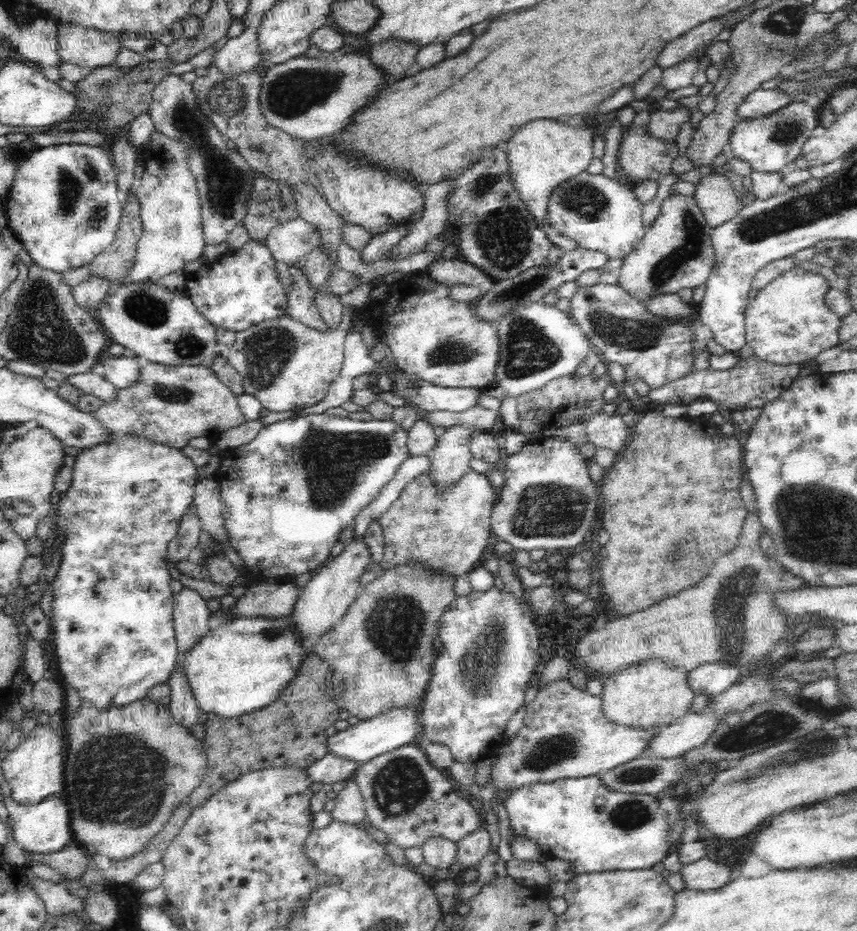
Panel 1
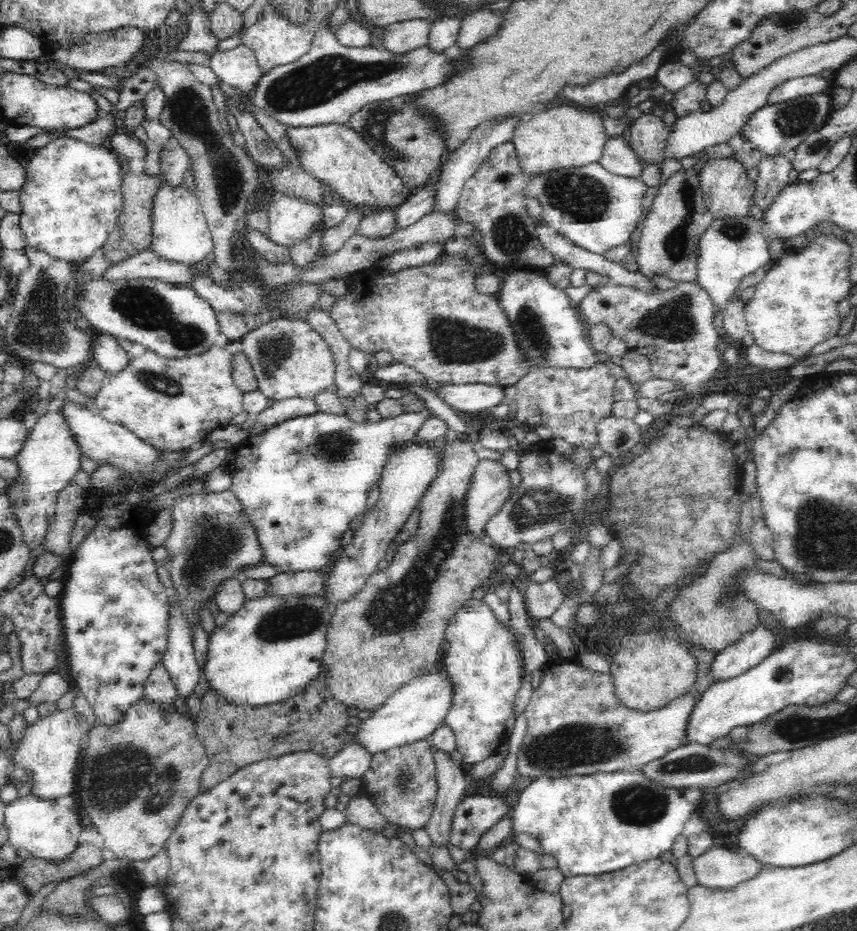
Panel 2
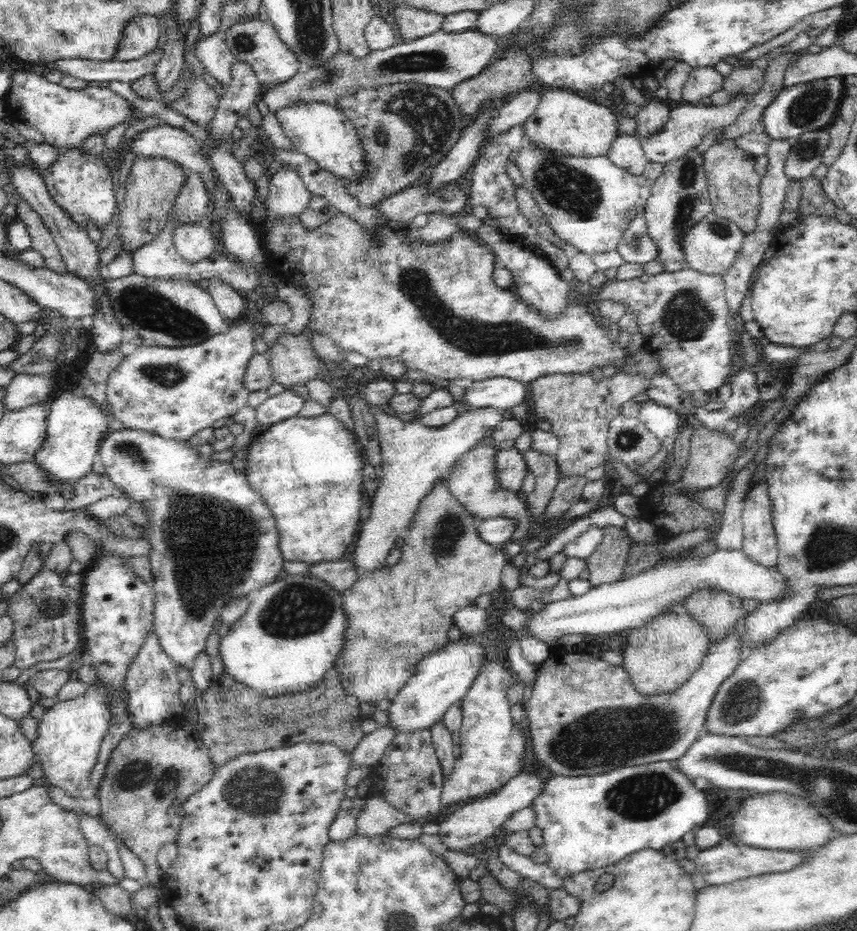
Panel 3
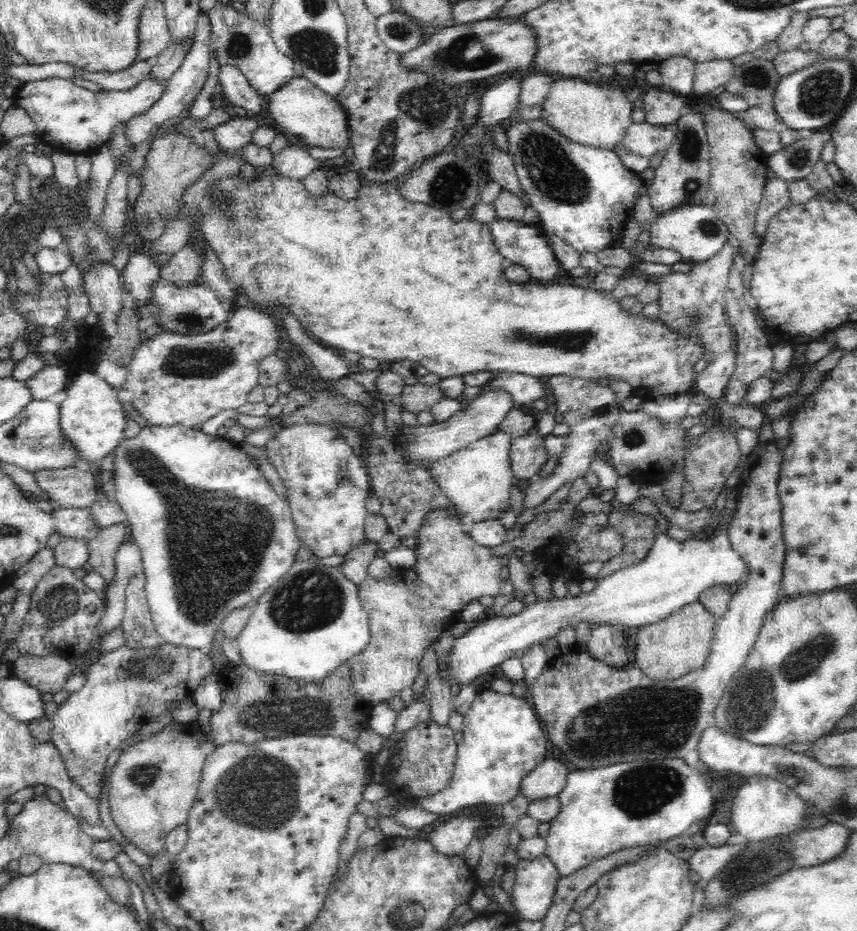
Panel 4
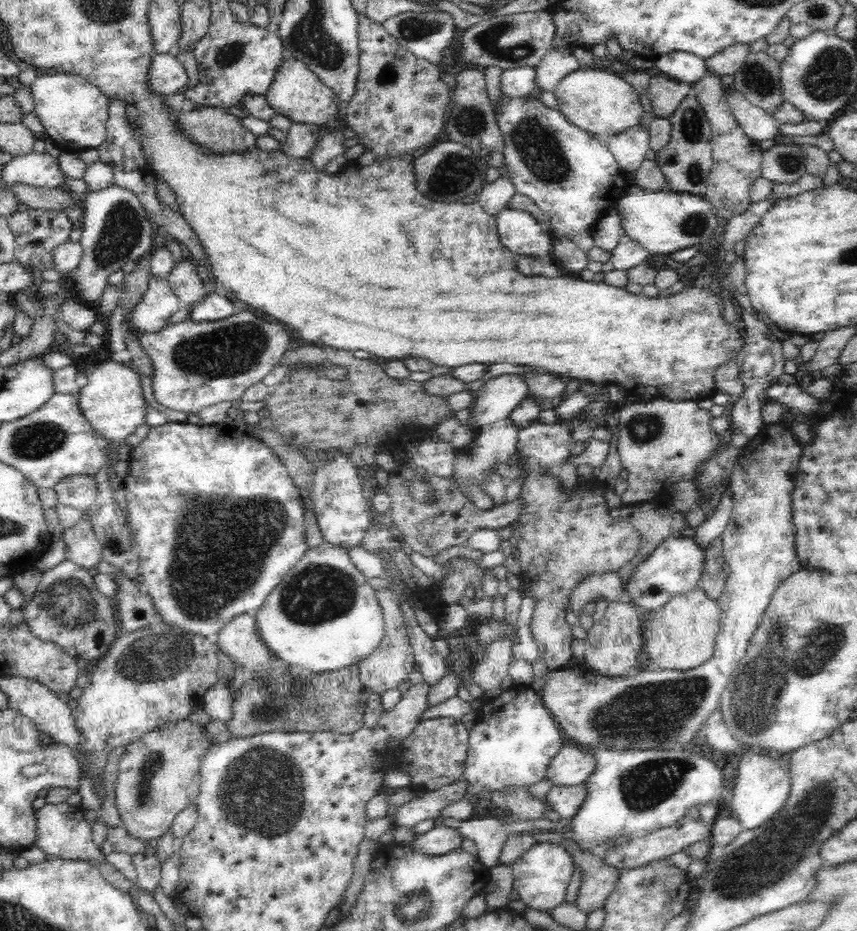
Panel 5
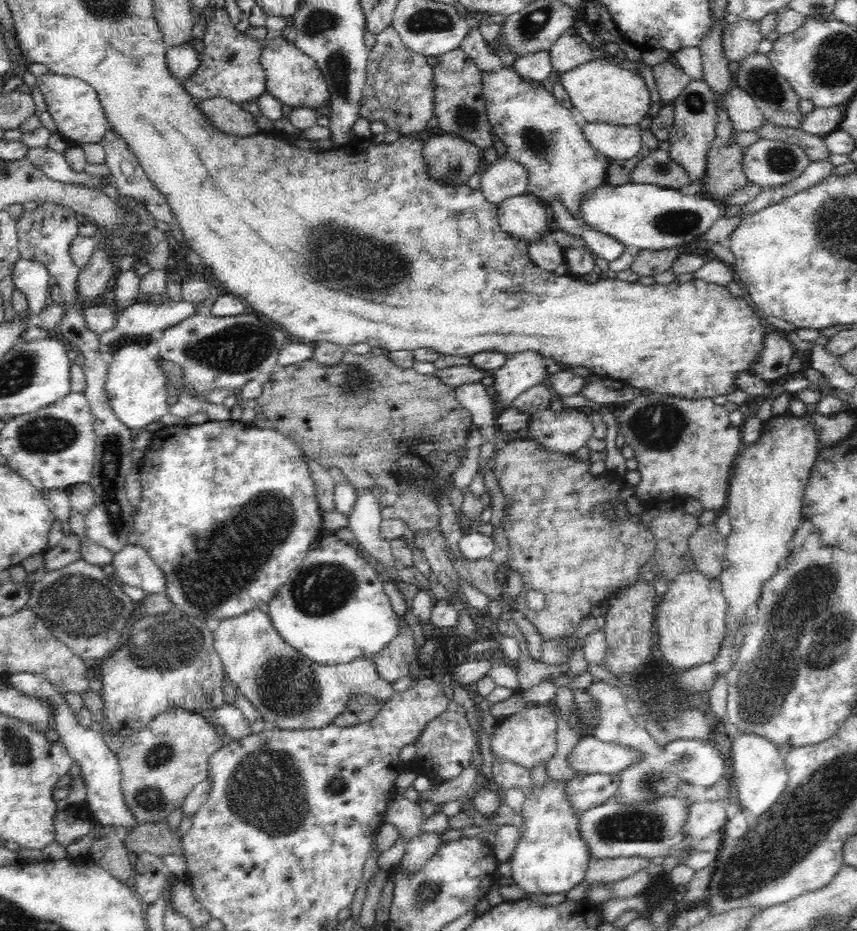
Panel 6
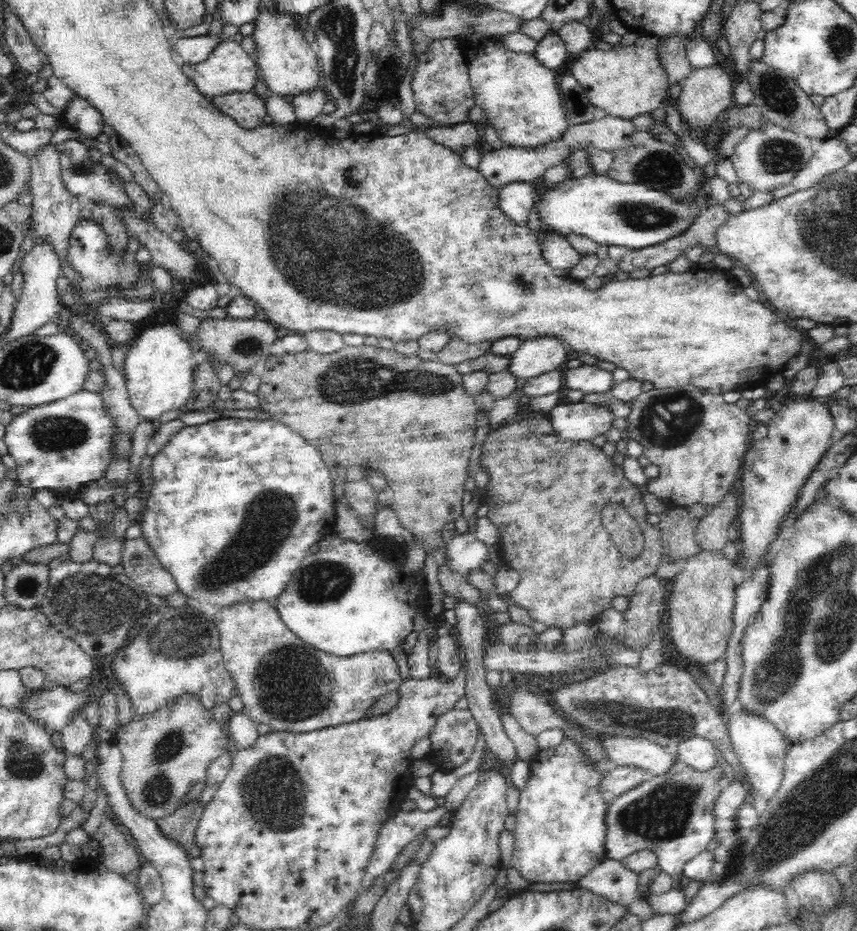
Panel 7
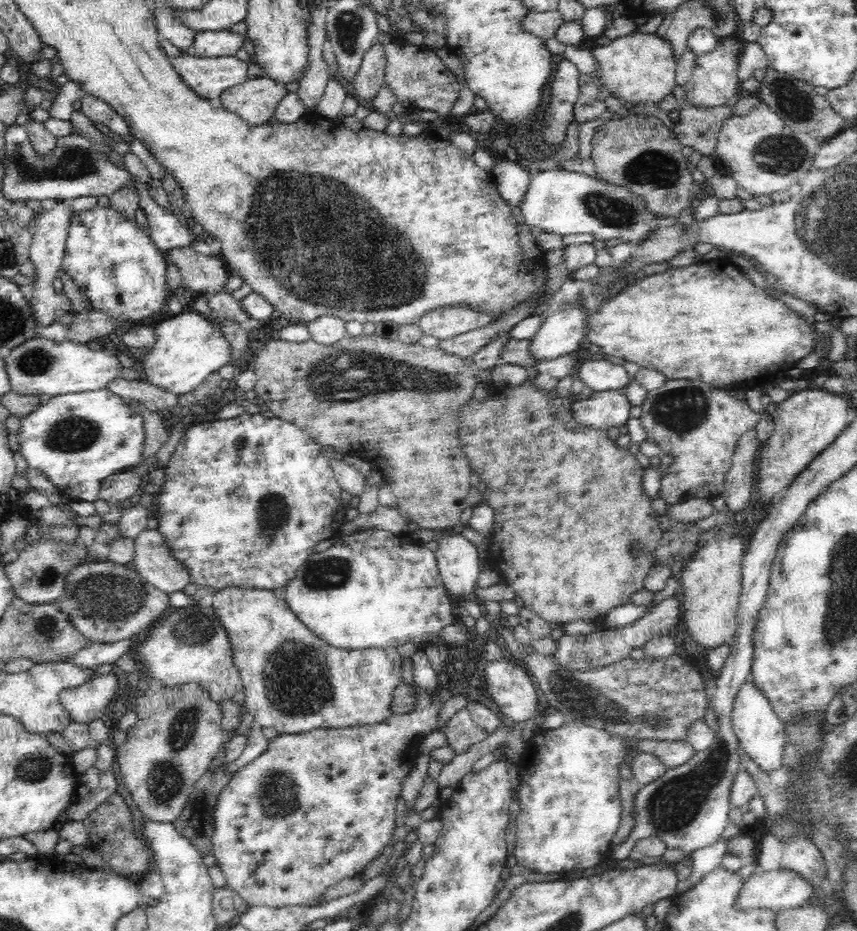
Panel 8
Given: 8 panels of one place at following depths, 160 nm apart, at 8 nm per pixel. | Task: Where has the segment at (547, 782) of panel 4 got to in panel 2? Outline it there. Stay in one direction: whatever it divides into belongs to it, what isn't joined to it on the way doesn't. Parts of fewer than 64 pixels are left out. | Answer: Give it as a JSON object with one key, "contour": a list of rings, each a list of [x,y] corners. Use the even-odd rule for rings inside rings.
{"contour":[[[507,795],[464,796],[453,812],[450,844],[471,854],[480,838],[508,814],[508,810],[510,804]]]}

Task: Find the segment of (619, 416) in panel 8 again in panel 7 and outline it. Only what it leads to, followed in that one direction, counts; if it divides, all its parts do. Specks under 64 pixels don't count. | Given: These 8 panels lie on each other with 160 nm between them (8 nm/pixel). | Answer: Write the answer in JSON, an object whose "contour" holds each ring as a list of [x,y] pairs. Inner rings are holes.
{"contour":[[[598,403],[560,404],[548,411],[552,428],[562,440],[582,441],[602,436],[612,427],[614,413]]]}

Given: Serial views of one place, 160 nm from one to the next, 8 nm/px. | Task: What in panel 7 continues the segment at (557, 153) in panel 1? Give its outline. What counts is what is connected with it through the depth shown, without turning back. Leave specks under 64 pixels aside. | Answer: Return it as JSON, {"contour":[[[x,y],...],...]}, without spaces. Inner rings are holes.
{"contour":[[[641,34],[630,46],[612,45],[607,51],[588,49],[572,62],[570,75],[584,89],[590,105],[604,110],[606,115],[631,120],[651,113],[662,106],[670,88],[659,61],[659,40],[657,36]]]}

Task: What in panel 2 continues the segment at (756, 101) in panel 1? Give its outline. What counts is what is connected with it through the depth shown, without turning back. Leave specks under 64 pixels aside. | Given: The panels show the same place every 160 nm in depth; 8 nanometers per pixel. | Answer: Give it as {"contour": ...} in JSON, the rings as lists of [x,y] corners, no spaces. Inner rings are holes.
{"contour":[[[821,73],[804,77],[794,77],[777,85],[769,94],[768,105],[781,104],[798,96],[814,95],[830,90],[834,76]]]}

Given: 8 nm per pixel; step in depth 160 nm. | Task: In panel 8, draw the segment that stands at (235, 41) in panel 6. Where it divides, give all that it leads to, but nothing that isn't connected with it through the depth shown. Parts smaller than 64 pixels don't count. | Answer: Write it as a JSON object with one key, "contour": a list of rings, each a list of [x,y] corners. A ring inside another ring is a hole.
{"contour":[[[234,56],[172,57],[172,67],[183,82],[201,99],[218,98],[228,88],[248,81],[248,63]]]}

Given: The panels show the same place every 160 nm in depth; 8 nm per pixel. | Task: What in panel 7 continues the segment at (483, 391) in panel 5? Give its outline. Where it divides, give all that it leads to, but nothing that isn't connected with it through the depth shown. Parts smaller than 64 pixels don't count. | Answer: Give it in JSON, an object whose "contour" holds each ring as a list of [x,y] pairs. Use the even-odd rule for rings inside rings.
{"contour":[[[555,336],[528,338],[511,355],[507,372],[523,383],[534,376],[564,366],[566,356],[569,356],[567,346]]]}

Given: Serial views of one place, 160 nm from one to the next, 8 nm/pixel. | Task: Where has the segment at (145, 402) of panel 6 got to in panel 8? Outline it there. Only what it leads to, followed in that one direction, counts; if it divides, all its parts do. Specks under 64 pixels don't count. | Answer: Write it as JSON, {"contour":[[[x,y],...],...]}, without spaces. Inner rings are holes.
{"contour":[[[183,310],[176,318],[158,322],[154,329],[154,346],[137,360],[140,374],[145,382],[165,388],[174,394],[186,394],[194,390],[211,372],[218,371],[230,361],[230,344],[226,342],[220,326],[210,326],[200,314]]]}

